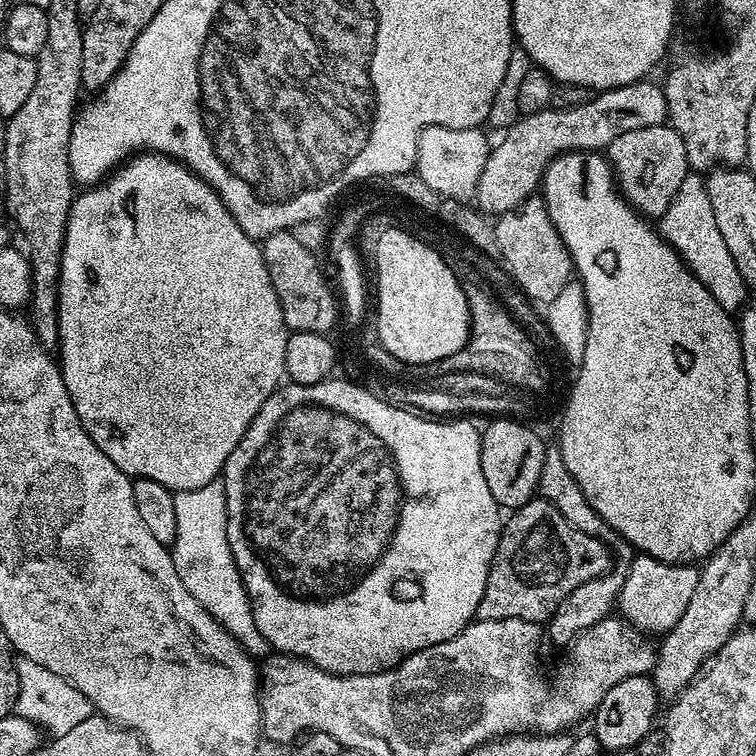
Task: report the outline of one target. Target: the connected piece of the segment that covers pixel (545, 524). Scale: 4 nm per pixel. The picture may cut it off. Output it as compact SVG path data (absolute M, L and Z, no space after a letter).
M533 498L503 521L498 546L486 574L486 590L478 602L477 620L518 618L544 622L578 586L609 571L610 549L598 538L582 534L549 500Z

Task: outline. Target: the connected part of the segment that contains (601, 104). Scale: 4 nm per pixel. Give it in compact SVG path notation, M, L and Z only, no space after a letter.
M645 78L636 84L597 91L593 100L572 108L549 106L529 116L521 115L489 151L482 178L478 178L475 207L485 214L514 210L541 187L550 162L562 153L604 150L610 142L614 142L614 138L618 138L618 134L626 134L626 130L665 123L668 119L668 102L664 89L659 83L651 84L650 81Z

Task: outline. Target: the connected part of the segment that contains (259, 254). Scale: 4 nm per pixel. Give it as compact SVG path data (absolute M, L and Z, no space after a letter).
M144 150L133 155L119 165L115 171L105 176L100 183L85 187L73 200L68 214L68 225L65 228L64 245L61 250L60 283L57 286L57 316L58 330L60 331L58 347L60 373L64 379L66 390L72 395L74 410L78 414L86 434L90 434L90 438L94 438L98 450L102 450L102 454L106 454L106 458L110 458L110 462L114 462L114 466L118 466L118 470L122 470L129 478L154 478L154 482L162 482L162 486L166 486L174 494L182 491L198 490L199 487L206 486L207 483L217 479L223 473L226 458L230 458L230 454L234 454L234 446L238 446L238 442L242 442L242 434L246 434L250 422L254 422L254 414L258 414L258 410L262 410L266 398L270 398L270 394L274 394L285 379L286 342L290 330L282 318L280 299L270 282L270 274L264 261L263 247L253 237L246 235L242 226L238 226L238 222L234 222L230 210L226 210L226 206L221 202L220 195L205 180L198 178L180 161L161 156L158 152Z

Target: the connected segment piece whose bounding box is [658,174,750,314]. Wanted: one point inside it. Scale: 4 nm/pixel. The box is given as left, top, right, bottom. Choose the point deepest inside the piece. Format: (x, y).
(688, 226)

